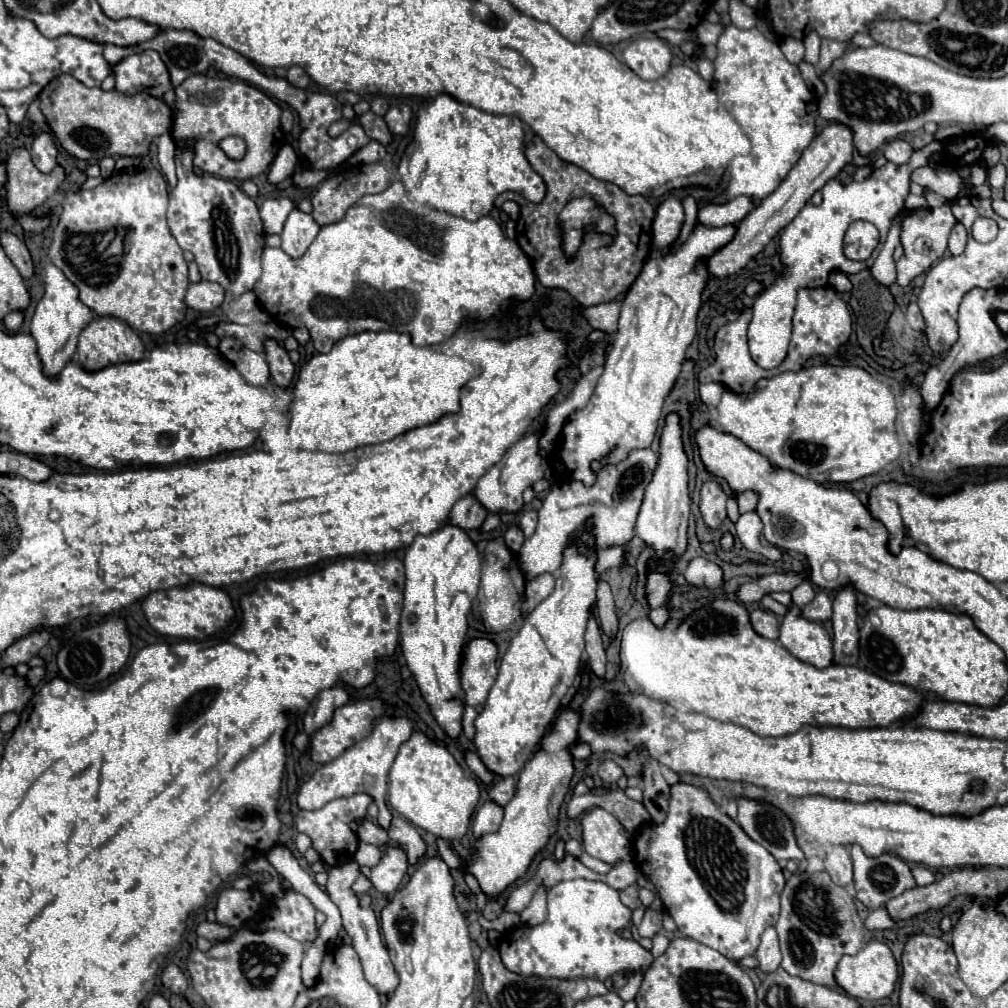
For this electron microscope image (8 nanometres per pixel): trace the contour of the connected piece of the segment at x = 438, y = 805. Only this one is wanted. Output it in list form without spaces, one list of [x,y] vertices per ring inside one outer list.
[[[414,731],[412,737],[400,747],[388,773],[388,801],[412,825],[446,841],[460,839],[468,831],[470,815],[478,799],[480,791],[476,781],[464,777],[464,771],[446,747],[434,743],[434,739],[420,731]]]

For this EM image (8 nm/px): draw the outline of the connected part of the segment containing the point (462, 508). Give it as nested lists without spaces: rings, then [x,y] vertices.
[[[468,493],[466,497],[458,499],[456,505],[452,507],[450,523],[470,531],[470,529],[478,529],[486,517],[488,517],[488,511],[484,509],[484,505],[474,497],[474,493]]]

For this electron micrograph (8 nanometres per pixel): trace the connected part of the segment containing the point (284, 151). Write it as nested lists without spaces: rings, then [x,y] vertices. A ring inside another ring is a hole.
[[[284,145],[284,147],[280,149],[280,153],[276,155],[272,167],[270,167],[268,181],[270,181],[270,183],[284,181],[288,175],[294,173],[294,163],[298,163],[298,155],[296,155],[296,151],[294,151],[290,145]]]

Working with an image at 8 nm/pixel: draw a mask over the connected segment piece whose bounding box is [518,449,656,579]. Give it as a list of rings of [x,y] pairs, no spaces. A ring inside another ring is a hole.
[[[632,449],[628,457],[620,463],[592,461],[592,471],[596,473],[596,481],[590,487],[586,487],[580,481],[566,481],[554,485],[546,495],[542,509],[538,511],[536,533],[524,541],[518,553],[520,569],[526,573],[526,579],[532,579],[540,573],[558,571],[562,551],[564,547],[568,547],[568,543],[572,543],[570,535],[576,531],[582,531],[580,535],[582,541],[586,541],[590,535],[596,535],[596,549],[612,547],[616,543],[630,543],[644,487],[650,483],[654,469],[656,469],[656,453],[652,449]],[[588,517],[594,517],[594,527],[590,531],[584,529],[584,521]]]

